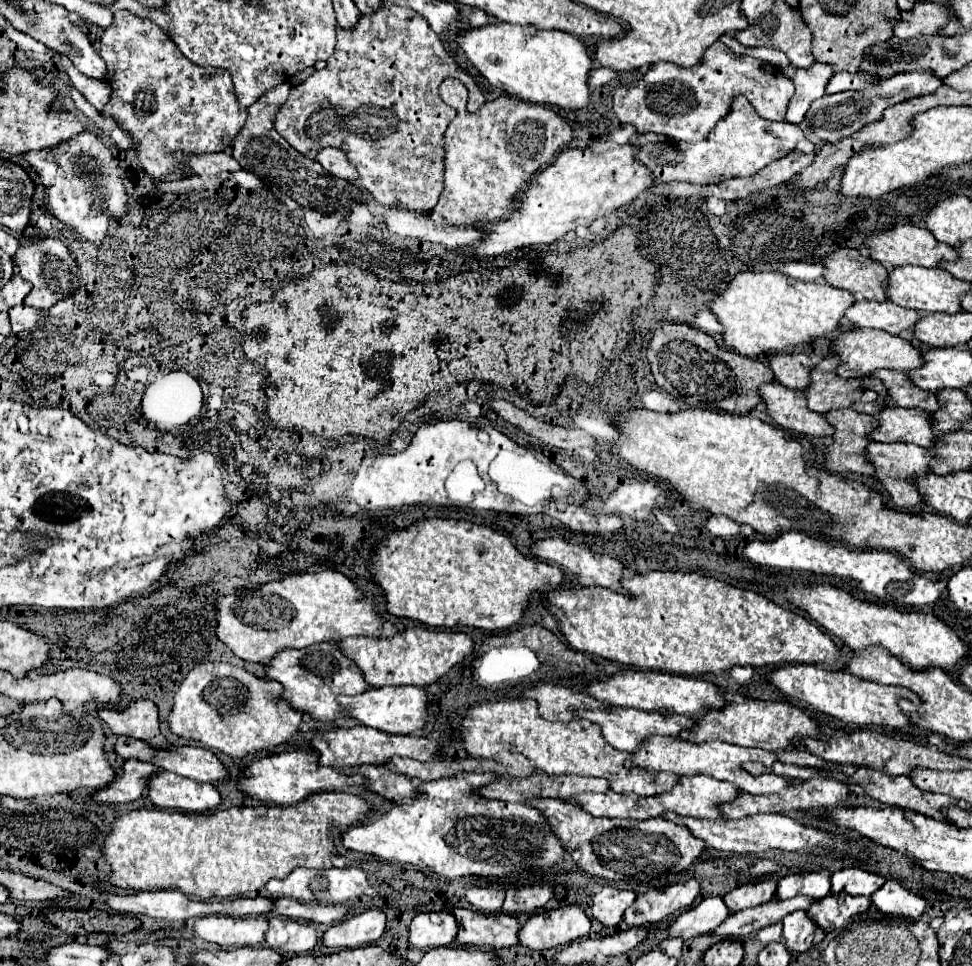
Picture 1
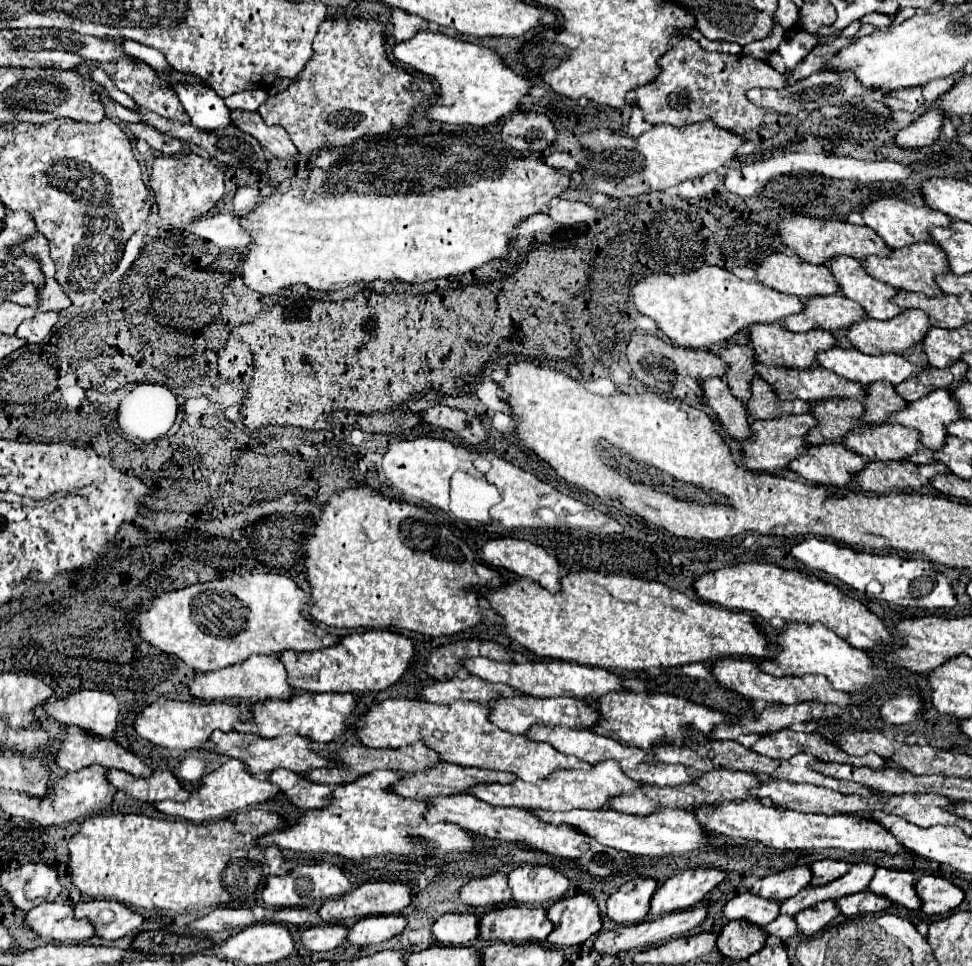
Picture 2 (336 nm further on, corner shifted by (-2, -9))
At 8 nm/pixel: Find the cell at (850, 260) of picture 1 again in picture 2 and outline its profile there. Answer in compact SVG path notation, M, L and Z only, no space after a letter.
M770 254L764 258L758 268L758 282L804 300L840 292L828 266L802 262L796 254Z

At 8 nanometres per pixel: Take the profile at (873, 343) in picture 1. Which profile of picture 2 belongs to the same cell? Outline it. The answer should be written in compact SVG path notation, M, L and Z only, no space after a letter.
M760 324L760 326L750 328L750 344L756 352L756 358L762 364L806 370L806 368L812 368L814 364L818 364L820 352L826 352L836 346L836 338L826 330L810 330L810 332L796 334L796 332L782 328L780 324Z

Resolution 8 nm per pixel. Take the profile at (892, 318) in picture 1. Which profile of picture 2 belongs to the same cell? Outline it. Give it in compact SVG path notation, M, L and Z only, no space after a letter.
M816 296L804 302L806 308L790 318L784 318L784 326L792 332L808 332L808 330L848 330L854 322L866 318L862 306L834 296Z

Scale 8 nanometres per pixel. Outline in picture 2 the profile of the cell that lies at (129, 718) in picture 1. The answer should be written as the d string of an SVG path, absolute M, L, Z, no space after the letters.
M84 690L72 692L62 700L48 702L46 712L62 724L78 726L94 736L112 738L118 728L120 704L114 694Z

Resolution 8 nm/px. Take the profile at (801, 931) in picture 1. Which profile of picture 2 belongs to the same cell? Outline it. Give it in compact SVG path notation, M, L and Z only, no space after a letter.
M818 902L816 906L810 906L794 916L798 924L798 932L804 936L816 936L826 924L830 924L838 916L838 908L834 902Z

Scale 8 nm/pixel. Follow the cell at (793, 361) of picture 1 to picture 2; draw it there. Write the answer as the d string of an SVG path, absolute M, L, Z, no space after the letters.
M734 344L734 346L726 348L720 356L730 366L730 370L726 374L726 382L730 382L732 394L736 398L742 398L744 402L748 402L750 400L750 382L752 382L752 378L758 376L758 370L756 370L758 360L754 360L752 346Z

